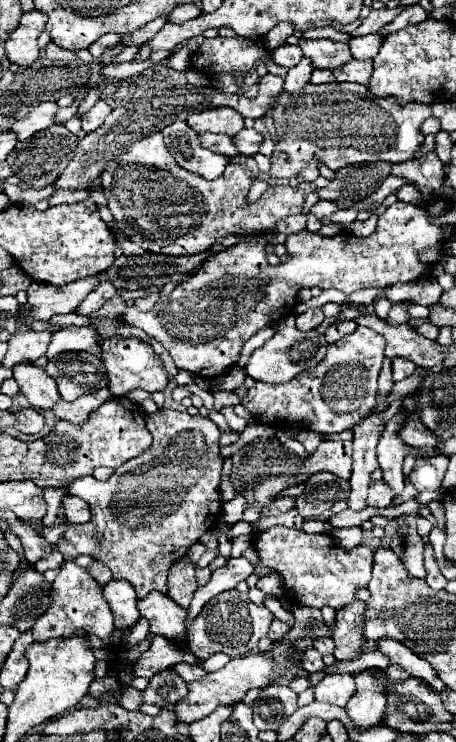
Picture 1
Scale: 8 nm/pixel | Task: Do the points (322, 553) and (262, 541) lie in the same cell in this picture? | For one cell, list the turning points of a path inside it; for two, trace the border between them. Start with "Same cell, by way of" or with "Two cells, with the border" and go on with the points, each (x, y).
Same cell, by way of (289, 554)

